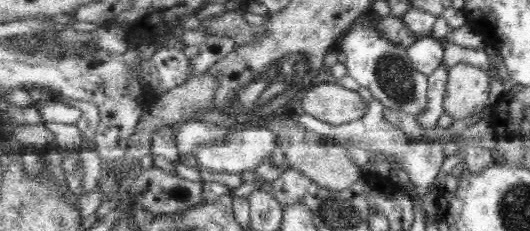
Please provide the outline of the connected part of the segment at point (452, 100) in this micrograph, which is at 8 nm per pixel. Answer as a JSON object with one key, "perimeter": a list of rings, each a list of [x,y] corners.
{"perimeter":[[[460,62],[448,72],[443,106],[446,121],[460,121],[480,113],[488,105],[489,75],[476,66]]]}

